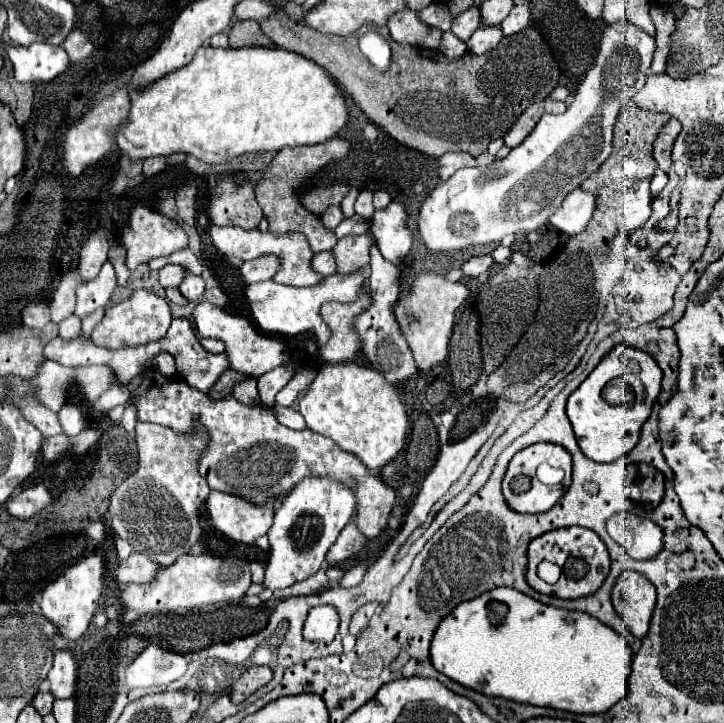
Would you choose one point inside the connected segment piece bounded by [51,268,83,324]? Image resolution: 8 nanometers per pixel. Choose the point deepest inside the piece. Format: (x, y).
(62, 306)

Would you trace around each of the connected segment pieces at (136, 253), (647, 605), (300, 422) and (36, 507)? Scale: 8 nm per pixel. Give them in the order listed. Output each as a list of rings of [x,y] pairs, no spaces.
[[[135,206],[131,210],[129,222],[123,228],[123,238],[121,240],[123,240],[125,248],[127,248],[127,260],[125,260],[125,264],[127,264],[129,270],[133,270],[137,264],[147,262],[151,258],[169,256],[169,254],[173,254],[173,252],[177,252],[181,248],[187,248],[187,236],[183,232],[183,228],[177,222],[173,222],[173,220],[165,218],[163,214],[153,212],[149,208],[145,208],[145,206]]]
[[[625,570],[617,578],[613,588],[613,606],[617,614],[627,622],[633,636],[645,638],[651,626],[655,608],[655,586],[639,572]]]
[[[275,408],[275,412],[277,412],[277,420],[283,426],[287,426],[291,430],[303,430],[305,428],[305,420],[297,410],[293,410],[293,408]]]
[[[43,484],[21,490],[15,498],[7,502],[7,512],[15,518],[29,518],[47,508],[53,502],[49,490]]]

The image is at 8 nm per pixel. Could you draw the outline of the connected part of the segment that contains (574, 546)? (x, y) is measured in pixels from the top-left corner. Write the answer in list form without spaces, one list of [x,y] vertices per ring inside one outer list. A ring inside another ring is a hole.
[[[569,526],[569,528],[545,532],[529,544],[527,554],[529,554],[529,566],[527,566],[529,586],[541,594],[553,594],[553,596],[565,598],[565,600],[575,600],[575,598],[595,594],[609,574],[609,552],[607,552],[605,544],[601,542],[601,538],[593,530],[587,530],[583,526]],[[543,560],[549,560],[557,566],[563,566],[561,578],[555,584],[547,584],[537,576],[537,566]]]

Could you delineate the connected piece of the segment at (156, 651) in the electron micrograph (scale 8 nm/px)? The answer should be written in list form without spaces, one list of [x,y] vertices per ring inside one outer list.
[[[149,644],[125,668],[125,686],[129,690],[167,686],[173,680],[181,678],[185,670],[187,670],[187,658],[183,654],[175,654],[155,644]]]

